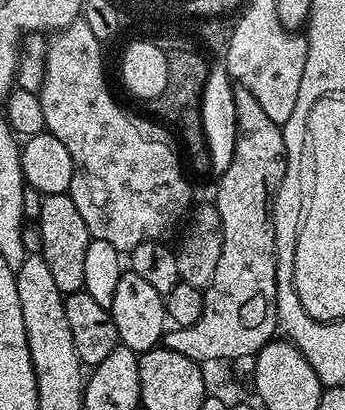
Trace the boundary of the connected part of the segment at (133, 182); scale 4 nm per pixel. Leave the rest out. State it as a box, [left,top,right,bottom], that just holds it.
[39,21,193,253]

